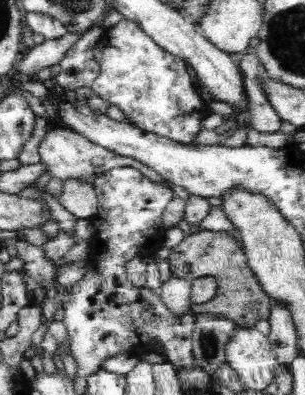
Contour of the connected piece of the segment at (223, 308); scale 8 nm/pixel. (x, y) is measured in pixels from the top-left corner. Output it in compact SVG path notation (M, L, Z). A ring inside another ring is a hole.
M201 230L194 234L185 236L183 240L176 246L172 247L167 261L171 266L173 277L183 280L195 280L203 277L213 277L216 279L217 293L215 297L207 301L206 304L192 305L193 313L214 313L214 315L222 314L234 321L239 327L253 327L257 321L268 319L271 313L271 298L265 293L261 284L257 282L255 273L249 268L244 248L241 243L225 231Z

